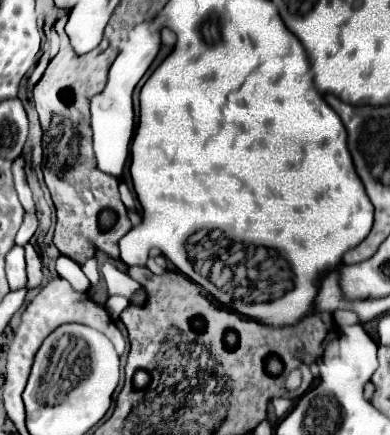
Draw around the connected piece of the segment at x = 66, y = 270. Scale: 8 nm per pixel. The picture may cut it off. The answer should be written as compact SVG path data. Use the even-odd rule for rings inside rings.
M59 256L59 258L57 258L57 274L59 274L61 278L65 278L65 280L67 280L75 290L79 290L79 292L85 292L85 290L89 288L89 280L87 280L87 276L81 272L79 264L73 262L73 260L69 260L67 256Z

